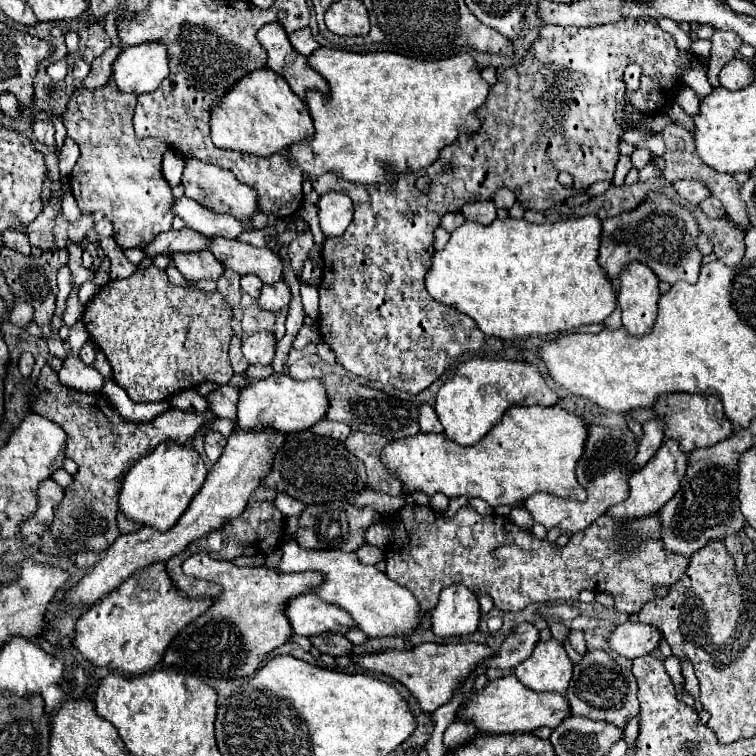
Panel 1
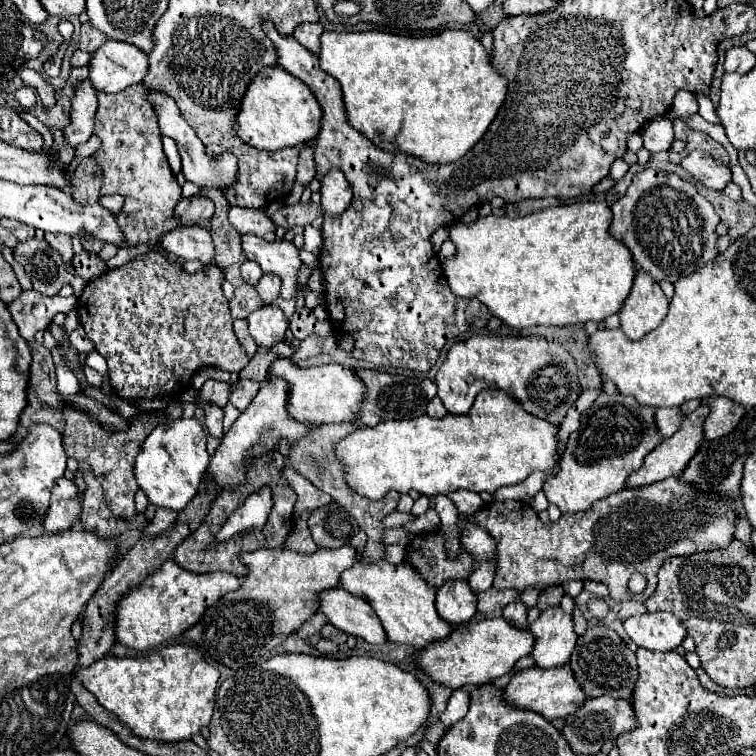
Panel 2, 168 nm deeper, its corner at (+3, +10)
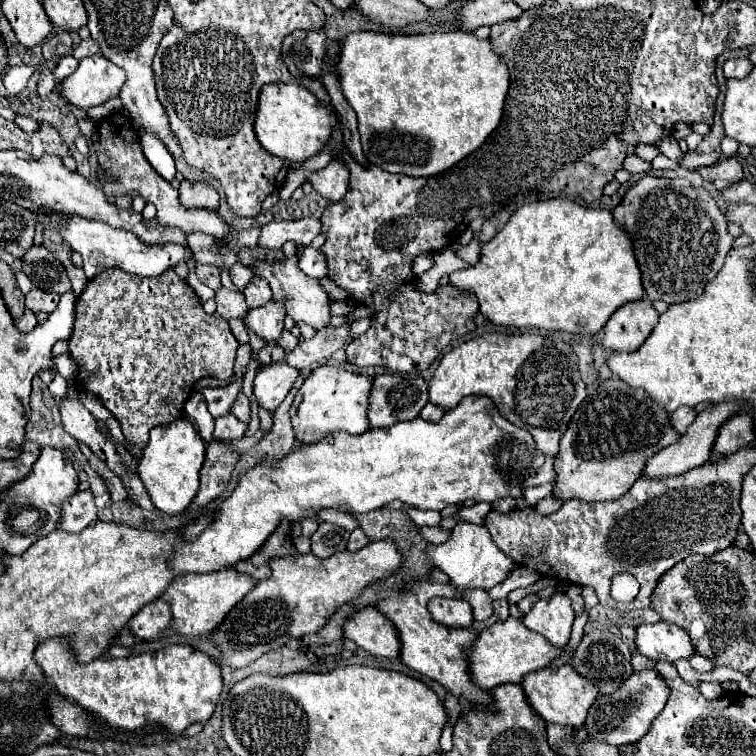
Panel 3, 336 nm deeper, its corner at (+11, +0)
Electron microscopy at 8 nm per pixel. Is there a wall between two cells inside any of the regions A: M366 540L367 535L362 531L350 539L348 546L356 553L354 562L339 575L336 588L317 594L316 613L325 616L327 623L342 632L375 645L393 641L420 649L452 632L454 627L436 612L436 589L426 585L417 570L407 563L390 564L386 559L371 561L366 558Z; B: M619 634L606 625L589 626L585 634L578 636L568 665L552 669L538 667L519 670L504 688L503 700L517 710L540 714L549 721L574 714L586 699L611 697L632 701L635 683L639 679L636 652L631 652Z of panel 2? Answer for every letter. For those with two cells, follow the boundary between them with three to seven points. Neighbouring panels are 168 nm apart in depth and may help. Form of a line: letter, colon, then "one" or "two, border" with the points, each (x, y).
A: two, border (338, 584), (341, 588), (355, 596), (361, 597), (372, 608), (388, 640)
B: two, border (568, 665), (575, 683), (586, 698)

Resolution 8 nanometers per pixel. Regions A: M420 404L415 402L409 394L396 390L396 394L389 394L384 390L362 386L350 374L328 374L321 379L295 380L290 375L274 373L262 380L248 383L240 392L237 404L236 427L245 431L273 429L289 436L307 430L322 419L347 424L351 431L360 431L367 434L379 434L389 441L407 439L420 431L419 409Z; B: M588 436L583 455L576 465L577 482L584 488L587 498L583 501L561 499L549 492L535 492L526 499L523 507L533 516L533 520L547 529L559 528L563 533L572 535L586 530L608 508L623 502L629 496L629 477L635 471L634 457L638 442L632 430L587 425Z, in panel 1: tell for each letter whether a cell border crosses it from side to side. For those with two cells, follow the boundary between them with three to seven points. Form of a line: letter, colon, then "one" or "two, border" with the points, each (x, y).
A: two, border (321, 378), (329, 400), (329, 407), (325, 413), (325, 418)
B: one

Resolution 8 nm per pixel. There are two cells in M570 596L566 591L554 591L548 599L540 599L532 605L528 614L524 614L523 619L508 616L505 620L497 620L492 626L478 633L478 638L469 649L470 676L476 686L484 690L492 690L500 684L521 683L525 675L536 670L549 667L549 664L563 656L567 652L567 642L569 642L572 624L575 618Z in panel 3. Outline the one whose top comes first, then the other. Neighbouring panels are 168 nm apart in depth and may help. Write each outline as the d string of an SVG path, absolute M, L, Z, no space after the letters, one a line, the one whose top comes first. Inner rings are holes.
M554 591L548 599L540 599L532 605L522 622L528 630L548 638L555 647L569 642L575 618L570 596L566 591Z
M510 615L505 620L497 620L492 626L478 633L477 640L475 640L475 643L472 644L472 647L469 649L470 676L476 686L490 691L500 684L521 683L525 675L530 672L548 668L549 664L551 664L555 658L559 658L567 652L567 647L567 645L555 647L552 642L549 642L548 638L532 632L532 630L528 630L527 627L523 625L522 620Z

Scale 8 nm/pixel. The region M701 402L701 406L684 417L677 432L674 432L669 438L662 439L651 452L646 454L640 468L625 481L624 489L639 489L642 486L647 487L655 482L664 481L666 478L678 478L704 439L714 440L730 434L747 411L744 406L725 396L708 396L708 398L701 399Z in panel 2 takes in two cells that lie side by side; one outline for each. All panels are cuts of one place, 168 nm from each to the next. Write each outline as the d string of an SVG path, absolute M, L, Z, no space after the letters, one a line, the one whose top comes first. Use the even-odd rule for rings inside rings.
M708 396L701 399L702 405L709 407L709 414L704 421L704 439L721 438L737 427L747 409L725 396Z
M701 405L694 412L684 417L677 432L674 432L669 438L662 439L651 452L646 454L640 468L625 481L624 489L639 489L642 486L647 487L655 484L655 482L664 481L666 478L678 478L678 475L685 469L686 463L689 462L690 458L693 458L698 446L704 441L704 421L709 411L708 406Z

